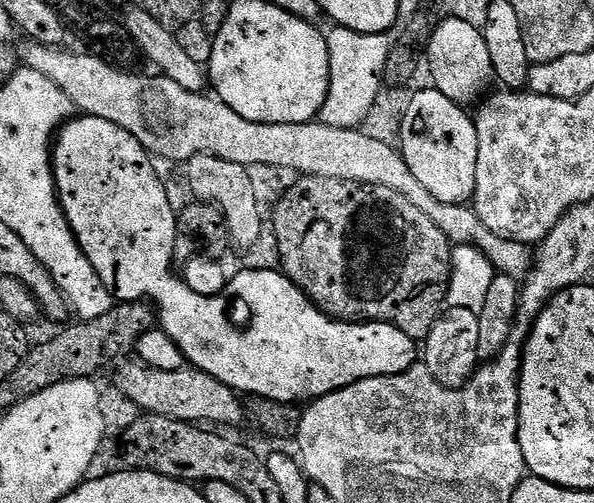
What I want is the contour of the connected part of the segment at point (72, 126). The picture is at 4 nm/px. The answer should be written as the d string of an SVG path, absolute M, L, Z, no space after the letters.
M84 115L74 116L57 130L57 136L51 146L51 156L53 158L53 178L57 184L57 198L61 201L61 209L65 213L67 223L79 243L83 255L87 255L91 267L95 267L95 275L99 275L103 287L107 287L110 295L121 303L126 301L152 303L155 306L160 328L164 329L165 333L179 347L186 362L192 368L201 369L207 375L219 379L219 383L227 383L227 387L237 390L238 394L246 395L245 393L249 393L250 398L266 397L276 401L308 403L328 393L339 391L356 381L371 379L372 377L399 375L403 371L413 368L418 360L418 346L407 335L403 335L403 331L399 331L399 327L388 325L382 321L336 321L334 317L328 317L323 310L319 309L316 303L277 267L273 267L273 269L245 269L242 273L235 274L234 277L232 274L227 281L227 296L224 298L224 300L226 299L225 313L220 313L217 310L217 303L219 303L217 297L199 295L195 291L191 291L191 287L187 287L187 283L178 274L177 277L173 274L173 268L175 268L173 248L177 238L177 213L175 208L173 209L172 203L169 202L169 193L165 190L165 185L161 182L156 167L153 166L155 164L154 158L141 146L139 139L135 139L135 135L123 131L123 127L115 127L115 123L107 123L107 119Z

